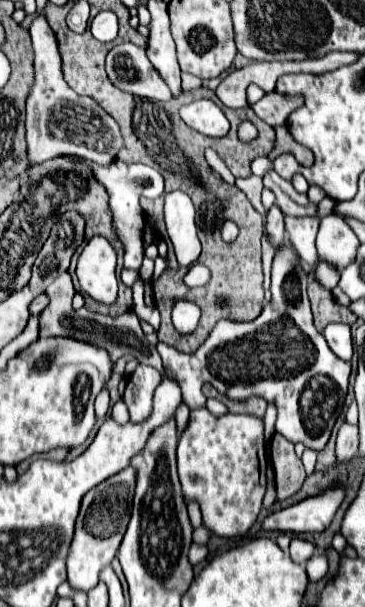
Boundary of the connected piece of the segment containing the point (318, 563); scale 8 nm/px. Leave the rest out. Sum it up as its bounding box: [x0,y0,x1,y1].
[306,555,328,583]

